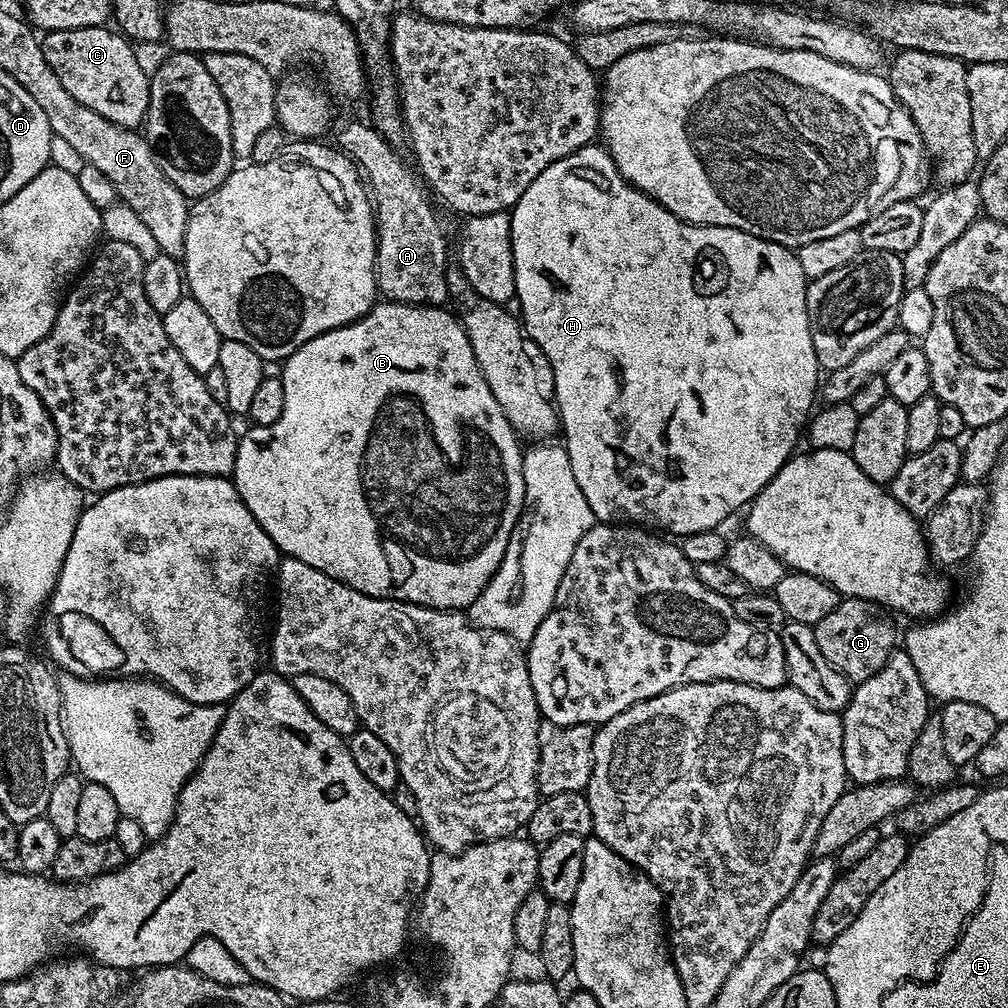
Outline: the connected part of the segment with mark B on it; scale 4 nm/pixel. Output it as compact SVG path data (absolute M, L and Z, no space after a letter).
M377 302L361 320L330 330L294 350L282 364L286 390L282 418L270 426L249 427L249 432L239 437L231 479L250 514L254 514L262 530L270 534L285 557L298 558L298 562L306 562L306 566L314 566L314 570L322 570L322 574L330 574L330 578L367 596L404 600L427 608L466 610L482 590L486 590L490 578L498 570L510 534L524 511L524 452L518 433L510 426L506 414L502 414L502 406L498 406L498 398L494 398L490 386L486 386L466 330L448 310L431 304Z

